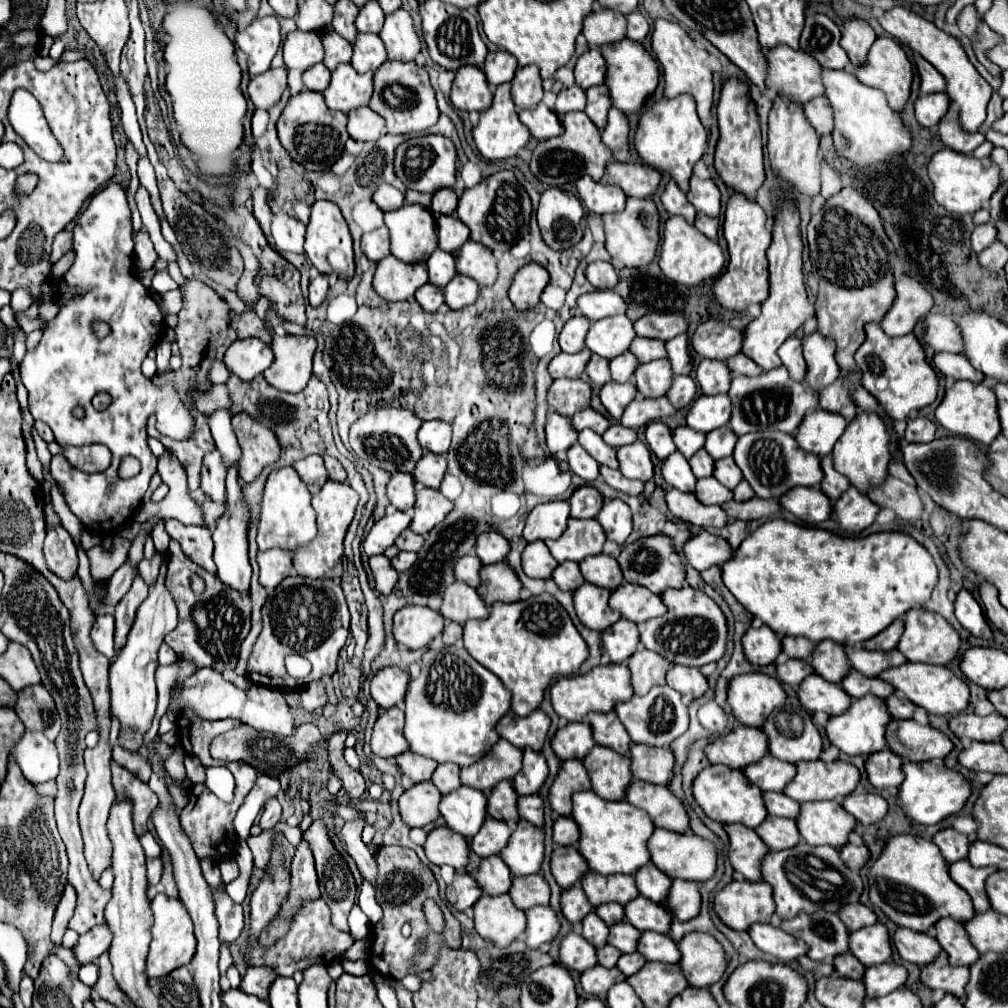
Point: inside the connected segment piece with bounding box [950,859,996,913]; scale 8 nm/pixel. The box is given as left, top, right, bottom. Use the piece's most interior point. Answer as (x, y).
(971, 879)

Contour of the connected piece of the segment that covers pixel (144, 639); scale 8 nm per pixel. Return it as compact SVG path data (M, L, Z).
M160 575L156 585L150 589L148 599L138 607L134 627L128 635L126 647L116 655L110 665L110 703L112 717L120 723L118 745L130 753L138 753L144 745L144 735L150 729L150 721L156 711L156 683L154 671L158 667L158 647L164 643L166 633L170 633L178 623L178 611L174 607L172 595L164 587L164 577Z

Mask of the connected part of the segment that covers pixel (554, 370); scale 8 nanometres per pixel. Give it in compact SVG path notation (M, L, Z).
M582 349L580 353L558 353L550 365L548 365L548 371L554 379L558 377L568 377L568 379L580 379L584 369L586 369L586 363L590 361L590 351L588 349Z

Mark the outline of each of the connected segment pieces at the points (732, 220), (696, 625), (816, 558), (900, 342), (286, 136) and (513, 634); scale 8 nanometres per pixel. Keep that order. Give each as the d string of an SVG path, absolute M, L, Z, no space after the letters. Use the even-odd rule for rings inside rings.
M734 193L726 205L724 219L724 237L728 241L730 263L724 275L720 275L714 285L716 301L730 311L744 311L750 303L762 303L768 297L768 259L766 249L772 241L770 231L766 229L766 213L756 203L746 199L742 193Z
M686 585L682 589L664 591L662 601L666 603L668 613L640 625L640 639L646 649L660 653L670 663L688 667L702 667L706 663L714 663L724 657L728 641L726 617L722 609L704 591ZM672 635L674 635L674 649L672 649Z
M772 519L748 535L736 549L734 559L722 565L722 581L746 611L760 617L782 637L802 635L814 643L834 639L842 645L854 645L872 639L908 609L926 603L938 583L938 569L930 553L902 531L882 531L868 537L840 537L826 529Z
M866 323L866 341L858 347L854 359L862 373L864 389L876 397L884 411L898 421L904 421L912 409L922 409L936 399L938 375L926 361L926 353L914 333L888 337L880 325Z
M316 91L292 95L276 123L276 129L282 147L308 171L328 171L342 155L344 143L350 139L346 131L346 115L342 111L330 111L324 103L324 95Z
M540 597L516 603L494 603L488 619L468 621L464 625L464 647L512 691L512 711L520 717L528 717L540 707L546 687L556 677L576 675L590 653L586 641L562 607L560 615L552 607L548 615L542 615Z

